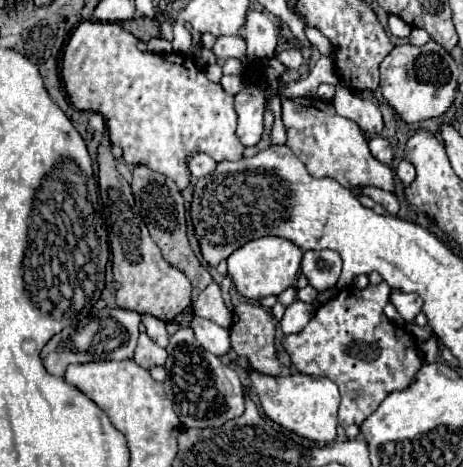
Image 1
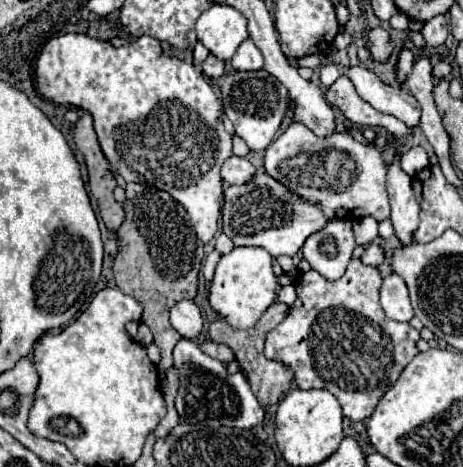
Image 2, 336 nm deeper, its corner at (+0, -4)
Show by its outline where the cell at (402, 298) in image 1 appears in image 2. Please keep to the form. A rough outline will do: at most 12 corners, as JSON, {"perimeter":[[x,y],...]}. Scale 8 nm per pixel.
{"perimeter":[[395,272],[383,278],[381,308],[387,318],[409,322],[407,284]]}

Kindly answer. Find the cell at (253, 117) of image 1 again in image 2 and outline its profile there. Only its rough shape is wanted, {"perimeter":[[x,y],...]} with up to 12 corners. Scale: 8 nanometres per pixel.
{"perimeter":[[267,70],[223,78],[223,110],[263,152],[287,110],[287,88]]}

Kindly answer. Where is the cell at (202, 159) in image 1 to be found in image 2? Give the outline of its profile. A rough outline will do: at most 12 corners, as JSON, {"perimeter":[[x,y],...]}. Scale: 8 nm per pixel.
{"perimeter":[[247,158],[223,164],[225,182],[243,186],[257,174]]}

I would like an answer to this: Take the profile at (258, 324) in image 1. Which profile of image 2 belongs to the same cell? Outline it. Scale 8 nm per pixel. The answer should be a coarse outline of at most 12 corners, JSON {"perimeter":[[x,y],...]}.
{"perimeter":[[277,300],[253,328],[225,320],[209,326],[213,342],[233,350],[263,406],[289,390],[293,370],[263,356],[267,332],[287,314]]}

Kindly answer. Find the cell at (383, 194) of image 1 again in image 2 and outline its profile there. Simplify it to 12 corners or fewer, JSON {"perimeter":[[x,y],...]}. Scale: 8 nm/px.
{"perimeter":[[293,122],[265,172],[331,218],[389,218],[387,162]]}

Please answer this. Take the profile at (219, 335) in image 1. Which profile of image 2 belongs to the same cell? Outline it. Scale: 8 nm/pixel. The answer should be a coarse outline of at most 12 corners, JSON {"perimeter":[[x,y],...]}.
{"perimeter":[[179,300],[169,310],[171,326],[189,340],[203,330],[193,300]]}

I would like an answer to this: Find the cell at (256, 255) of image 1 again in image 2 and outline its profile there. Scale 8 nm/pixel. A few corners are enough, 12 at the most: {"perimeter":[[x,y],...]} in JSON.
{"perimeter":[[263,248],[221,256],[209,306],[233,328],[257,324],[277,278]]}

